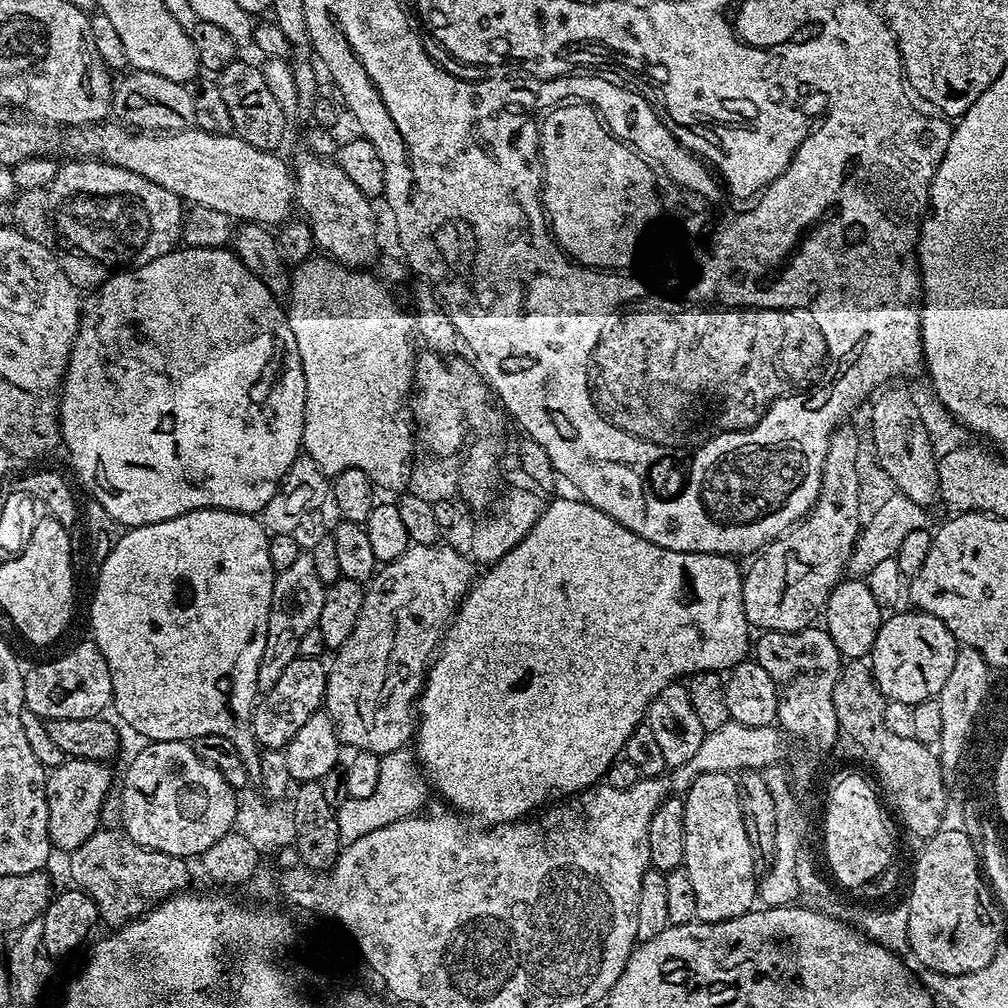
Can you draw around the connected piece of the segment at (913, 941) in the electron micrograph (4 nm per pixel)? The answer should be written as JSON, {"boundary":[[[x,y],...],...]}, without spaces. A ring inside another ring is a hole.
{"boundary":[[[948,828],[936,832],[923,841],[924,849],[920,852],[920,857],[916,860],[916,869],[912,872],[912,889],[908,892],[906,907],[908,910],[908,947],[911,955],[916,955],[916,960],[921,964],[921,969],[929,972],[941,972],[943,976],[957,976],[958,974],[974,974],[982,970],[982,966],[988,966],[996,957],[996,951],[1001,946],[1003,938],[1003,914],[994,902],[988,901],[989,895],[981,888],[981,883],[985,877],[982,875],[982,860],[978,855],[978,848],[972,845],[972,840],[960,828]]]}

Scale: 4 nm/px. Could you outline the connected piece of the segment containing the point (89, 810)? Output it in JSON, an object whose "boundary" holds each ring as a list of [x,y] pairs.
{"boundary":[[[65,759],[48,772],[48,829],[53,849],[69,854],[82,846],[101,827],[101,808],[104,799],[113,791],[112,772],[107,763],[79,759]]]}

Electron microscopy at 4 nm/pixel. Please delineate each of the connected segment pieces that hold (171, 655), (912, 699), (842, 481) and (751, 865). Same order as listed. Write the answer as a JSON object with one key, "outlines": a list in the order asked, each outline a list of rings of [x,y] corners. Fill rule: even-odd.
{"outlines":[[[[199,508],[193,512],[182,514],[178,518],[170,518],[166,522],[154,522],[153,524],[143,524],[140,528],[128,528],[124,536],[112,548],[112,552],[99,565],[100,577],[96,580],[96,593],[92,596],[92,636],[96,649],[106,658],[106,666],[110,670],[112,679],[112,704],[116,712],[137,732],[140,736],[145,736],[145,741],[153,740],[187,740],[189,742],[197,740],[198,737],[209,734],[218,736],[221,734],[237,734],[236,732],[245,731],[246,726],[252,723],[252,709],[258,703],[258,662],[262,662],[262,650],[266,650],[266,630],[268,629],[268,619],[270,618],[270,606],[272,605],[272,582],[274,573],[270,562],[270,550],[268,549],[269,533],[263,523],[255,515],[246,512],[227,512],[225,508]]],[[[919,610],[897,611],[881,623],[870,653],[872,676],[888,700],[917,704],[939,697],[954,670],[958,642],[938,618]]],[[[848,422],[841,423],[835,430],[828,436],[828,449],[826,450],[826,458],[824,465],[820,471],[820,493],[816,499],[816,505],[808,511],[808,515],[803,520],[792,525],[787,532],[781,532],[775,540],[764,545],[762,551],[755,557],[756,560],[742,576],[742,583],[740,586],[740,605],[744,608],[744,613],[748,619],[749,625],[753,629],[763,630],[766,632],[797,632],[803,628],[811,628],[817,623],[818,617],[823,613],[827,602],[828,596],[832,589],[840,583],[842,577],[845,575],[846,567],[848,565],[848,558],[852,553],[852,547],[858,537],[860,537],[860,530],[862,527],[862,516],[860,520],[860,472],[856,469],[856,459],[860,456],[860,436],[854,429],[848,425]]],[[[707,772],[706,774],[702,774],[702,778],[698,778],[694,782],[694,786],[690,786],[690,790],[683,793],[682,799],[684,801],[684,833],[686,834],[686,850],[684,851],[684,863],[682,866],[690,874],[690,882],[694,886],[696,920],[705,924],[717,924],[723,920],[738,918],[757,903],[758,873],[755,870],[754,854],[751,852],[750,838],[746,834],[746,825],[742,818],[741,807],[739,806],[739,786],[737,777],[727,772]]]]}

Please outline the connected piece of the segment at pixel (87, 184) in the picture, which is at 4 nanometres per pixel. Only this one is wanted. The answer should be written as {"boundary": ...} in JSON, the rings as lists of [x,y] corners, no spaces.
{"boundary":[[[72,158],[60,164],[54,182],[47,188],[50,236],[56,239],[54,253],[62,273],[79,290],[96,290],[109,276],[137,266],[146,266],[162,254],[173,251],[180,240],[185,205],[179,196],[170,194],[158,182],[142,178],[99,158]]]}

